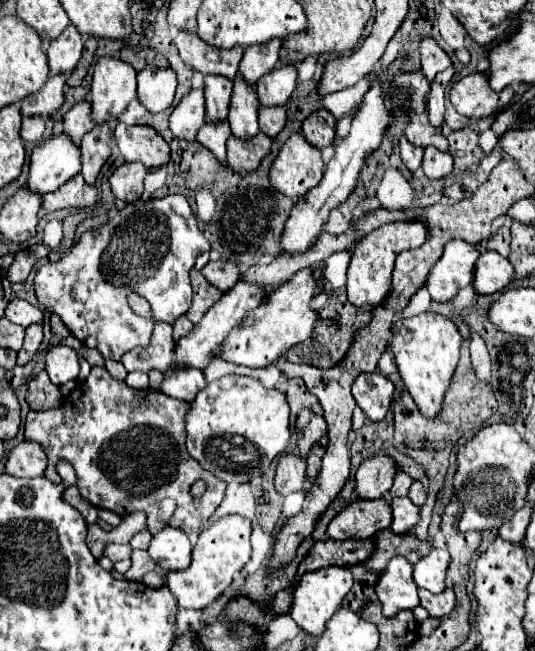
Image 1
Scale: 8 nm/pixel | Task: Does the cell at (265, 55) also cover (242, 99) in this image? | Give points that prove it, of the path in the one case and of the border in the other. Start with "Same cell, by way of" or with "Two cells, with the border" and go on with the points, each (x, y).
Two cells, with the border (238, 73), (243, 77), (243, 80), (249, 86), (251, 86), (251, 88), (256, 89)

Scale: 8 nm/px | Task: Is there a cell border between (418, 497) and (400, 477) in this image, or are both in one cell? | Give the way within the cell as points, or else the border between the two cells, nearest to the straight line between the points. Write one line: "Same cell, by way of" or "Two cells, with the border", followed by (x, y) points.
Two cells, with the border (408, 497), (409, 490), (411, 489), (411, 486), (413, 485), (414, 481)

